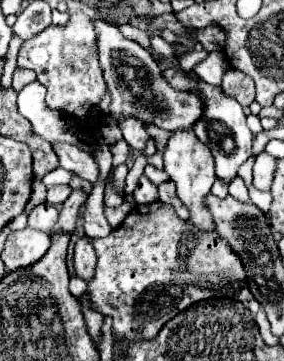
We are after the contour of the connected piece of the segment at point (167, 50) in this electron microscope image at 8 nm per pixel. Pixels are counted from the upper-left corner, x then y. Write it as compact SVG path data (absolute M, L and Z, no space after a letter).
M154 33L154 35L150 35L150 41L152 41L152 47L160 53L160 55L164 55L164 59L170 59L170 57L174 57L174 45L172 43L166 43L164 39L162 39L162 35L160 33Z

